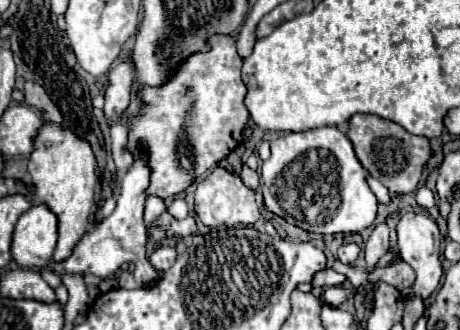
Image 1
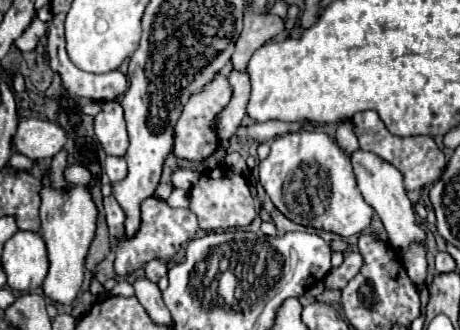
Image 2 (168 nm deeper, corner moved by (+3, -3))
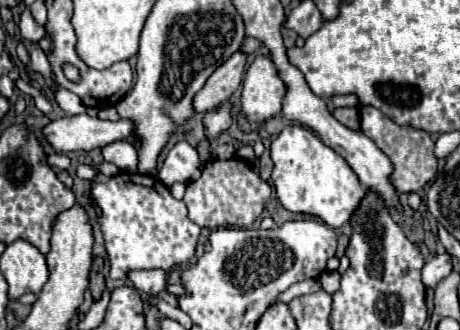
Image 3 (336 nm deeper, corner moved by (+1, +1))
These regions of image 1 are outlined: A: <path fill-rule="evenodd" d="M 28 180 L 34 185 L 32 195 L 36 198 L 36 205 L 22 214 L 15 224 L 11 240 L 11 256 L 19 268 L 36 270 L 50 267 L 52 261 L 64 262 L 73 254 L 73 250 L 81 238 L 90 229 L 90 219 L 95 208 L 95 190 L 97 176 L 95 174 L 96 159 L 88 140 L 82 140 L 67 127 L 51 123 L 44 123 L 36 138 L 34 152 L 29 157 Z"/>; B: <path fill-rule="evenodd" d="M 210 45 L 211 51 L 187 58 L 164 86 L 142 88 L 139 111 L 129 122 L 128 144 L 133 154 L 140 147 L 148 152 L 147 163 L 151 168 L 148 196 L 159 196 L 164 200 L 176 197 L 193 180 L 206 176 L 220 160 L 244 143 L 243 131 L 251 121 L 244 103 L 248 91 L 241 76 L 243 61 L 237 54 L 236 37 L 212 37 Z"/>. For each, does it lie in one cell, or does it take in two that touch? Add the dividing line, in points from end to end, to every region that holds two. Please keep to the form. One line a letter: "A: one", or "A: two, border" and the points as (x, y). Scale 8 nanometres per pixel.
A: two, border (36, 203), (42, 203), (56, 218), (57, 239), (52, 260)
B: one

